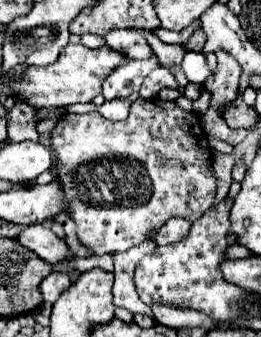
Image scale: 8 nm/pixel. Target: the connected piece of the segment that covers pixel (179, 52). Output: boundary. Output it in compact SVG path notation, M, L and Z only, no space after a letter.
M133 30L139 32L146 40L149 40L149 44L151 44L153 52L157 54L159 62L161 62L163 66L167 66L167 68L173 68L173 70L175 70L175 80L179 82L181 88L185 88L185 86L189 84L187 78L183 76L183 70L181 70L181 60L183 60L183 56L185 56L185 50L183 50L179 44L165 44L165 42L161 42L157 36L153 36L148 30Z

